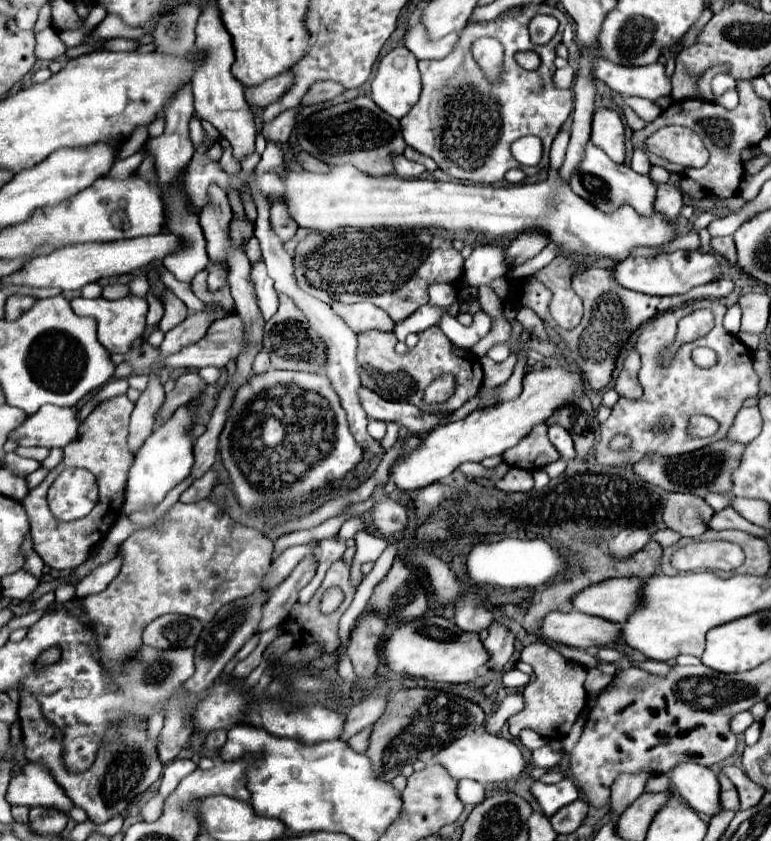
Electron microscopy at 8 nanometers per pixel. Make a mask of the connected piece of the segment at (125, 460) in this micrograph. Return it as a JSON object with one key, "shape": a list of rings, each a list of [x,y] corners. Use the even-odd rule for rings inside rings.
{"shape":[[[125,394],[101,402],[85,418],[79,438],[63,448],[65,458],[61,460],[61,464],[53,468],[49,476],[37,488],[29,490],[29,494],[23,498],[21,504],[31,520],[33,550],[43,558],[47,566],[55,570],[67,570],[83,564],[83,560],[89,558],[91,548],[95,548],[97,542],[103,540],[109,528],[117,522],[117,516],[121,514],[121,508],[123,508],[129,466],[135,462],[135,454],[127,448],[131,412],[133,412],[133,402]],[[63,468],[85,468],[95,474],[97,486],[99,486],[99,504],[93,508],[93,512],[77,522],[67,522],[67,524],[61,524],[59,520],[55,520],[47,506],[47,490],[53,484],[53,480],[59,476],[59,472],[63,472]]]}

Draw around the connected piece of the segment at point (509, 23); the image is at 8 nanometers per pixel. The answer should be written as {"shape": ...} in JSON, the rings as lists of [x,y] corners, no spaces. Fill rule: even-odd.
{"shape":[[[549,4],[517,6],[517,8],[509,10],[503,18],[495,18],[495,20],[489,20],[489,22],[473,22],[473,20],[469,20],[467,28],[463,28],[463,32],[459,34],[459,42],[455,44],[455,48],[453,48],[453,52],[449,56],[445,56],[443,60],[421,60],[419,62],[419,72],[421,72],[421,80],[423,80],[423,92],[421,92],[419,102],[415,104],[415,110],[411,108],[411,112],[401,118],[401,128],[403,128],[405,142],[409,146],[413,146],[415,150],[419,150],[421,154],[433,158],[443,172],[447,172],[449,176],[453,176],[457,180],[469,180],[469,182],[475,182],[475,184],[495,184],[495,182],[503,180],[503,174],[507,170],[519,166],[519,162],[511,156],[509,146],[517,138],[523,138],[527,134],[535,134],[535,136],[541,136],[541,140],[543,140],[543,158],[537,164],[537,168],[521,168],[521,170],[527,176],[531,176],[531,174],[537,174],[539,170],[547,168],[549,166],[551,142],[553,142],[553,138],[557,136],[557,132],[561,130],[563,122],[569,118],[569,114],[573,110],[573,92],[571,90],[557,90],[553,86],[553,80],[551,80],[551,76],[555,72],[555,64],[553,62],[557,58],[555,48],[561,42],[563,30],[565,30],[567,24],[569,24],[569,16],[565,12],[561,12],[559,8],[549,6]],[[535,14],[551,14],[561,24],[557,34],[555,34],[555,38],[549,44],[539,46],[539,48],[535,44],[531,44],[529,32],[527,32],[527,24],[529,24],[529,20]],[[483,36],[499,40],[503,44],[503,50],[505,50],[503,72],[501,72],[501,76],[495,82],[489,82],[485,78],[483,70],[479,68],[479,64],[475,62],[475,58],[471,54],[471,44],[477,38],[483,38]],[[527,50],[539,54],[539,58],[541,58],[541,66],[537,70],[533,70],[533,72],[539,74],[539,78],[531,78],[533,72],[521,68],[517,64],[517,60],[515,60],[517,52],[527,52]]]}

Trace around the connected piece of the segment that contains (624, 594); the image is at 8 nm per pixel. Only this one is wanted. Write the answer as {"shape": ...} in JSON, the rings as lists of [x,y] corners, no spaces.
{"shape":[[[611,578],[573,596],[573,608],[623,624],[639,604],[639,578]]]}

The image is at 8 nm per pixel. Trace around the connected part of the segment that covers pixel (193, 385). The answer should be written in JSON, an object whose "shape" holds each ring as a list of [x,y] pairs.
{"shape":[[[183,374],[175,382],[175,388],[165,396],[165,402],[163,402],[161,410],[157,412],[157,416],[169,418],[179,406],[187,404],[201,388],[205,388],[205,382],[199,378],[199,374]]]}

